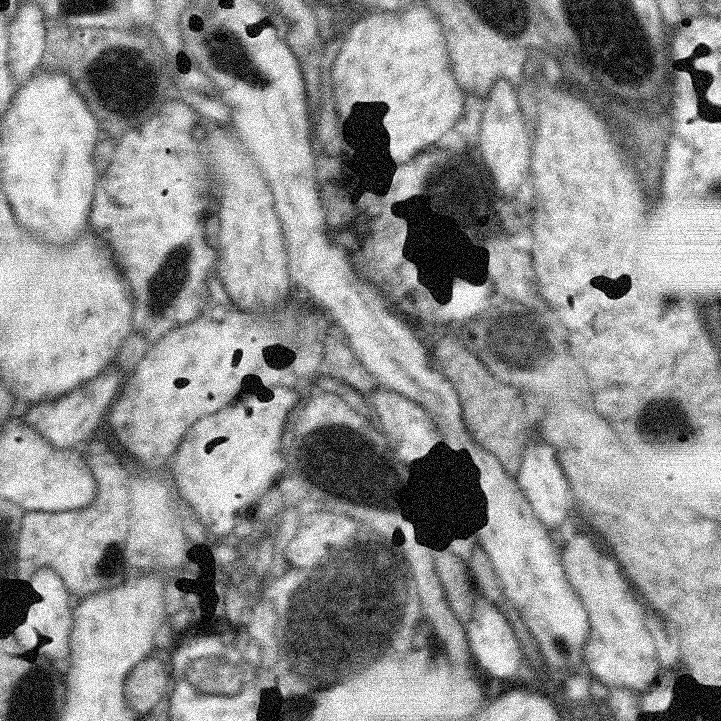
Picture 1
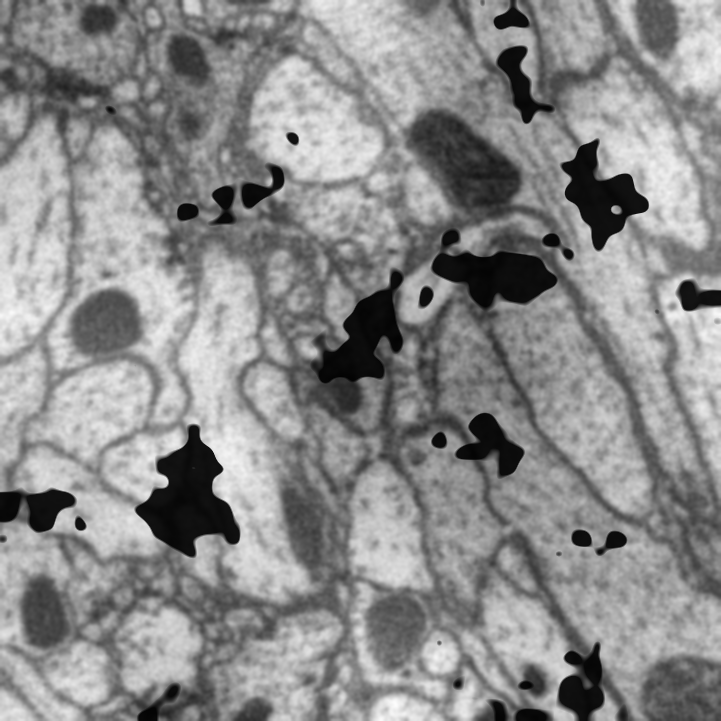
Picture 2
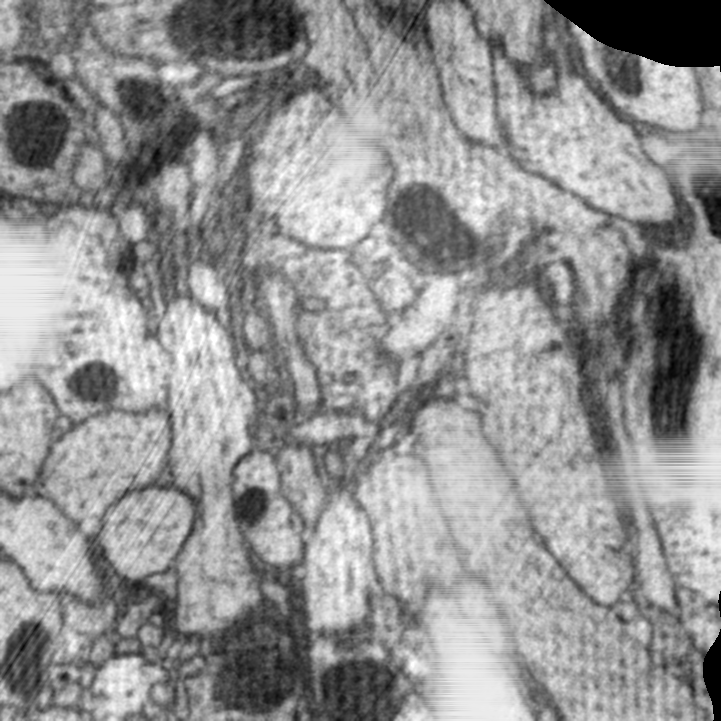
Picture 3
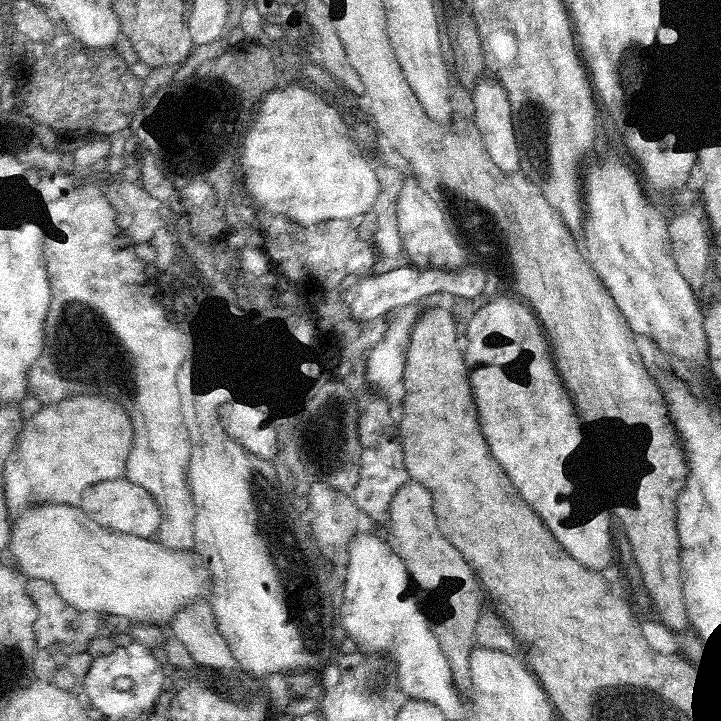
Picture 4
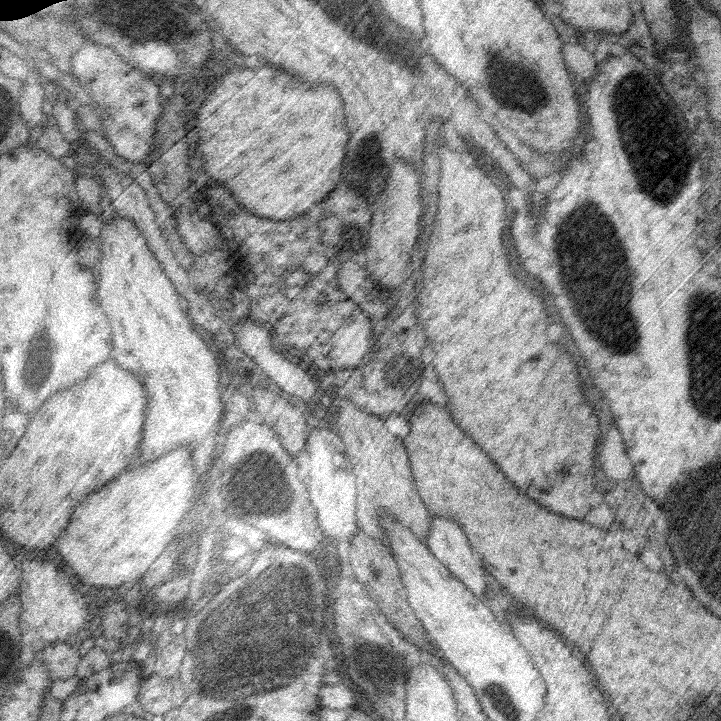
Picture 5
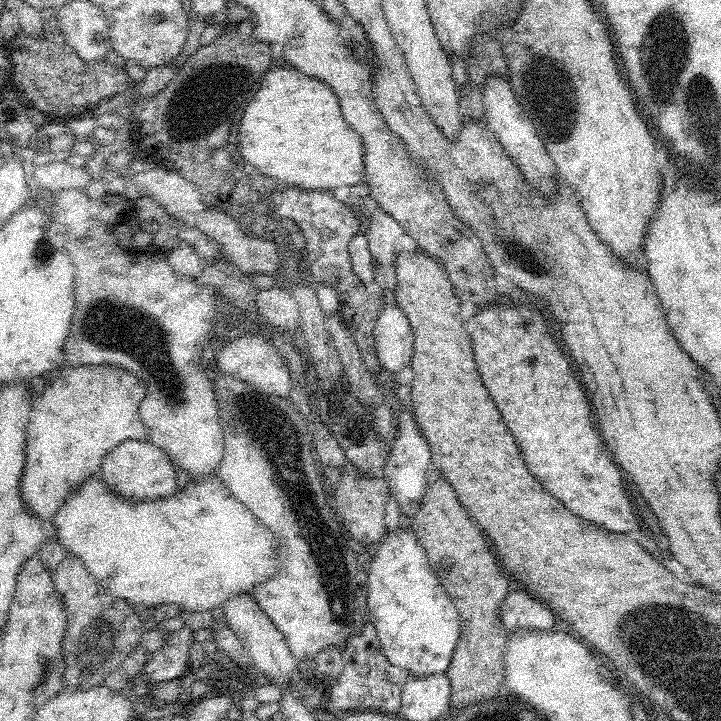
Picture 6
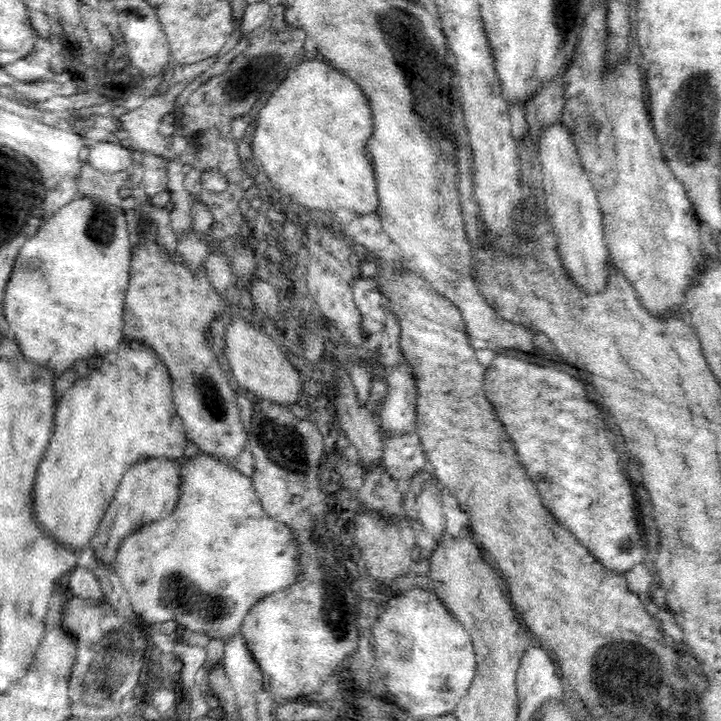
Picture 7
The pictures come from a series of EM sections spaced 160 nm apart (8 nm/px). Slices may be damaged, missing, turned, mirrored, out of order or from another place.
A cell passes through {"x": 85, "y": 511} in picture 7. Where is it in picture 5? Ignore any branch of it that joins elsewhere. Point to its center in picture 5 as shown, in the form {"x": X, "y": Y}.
{"x": 71, "y": 447}

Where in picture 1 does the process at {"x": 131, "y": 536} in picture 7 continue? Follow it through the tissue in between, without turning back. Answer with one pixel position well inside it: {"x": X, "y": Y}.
{"x": 25, "y": 468}

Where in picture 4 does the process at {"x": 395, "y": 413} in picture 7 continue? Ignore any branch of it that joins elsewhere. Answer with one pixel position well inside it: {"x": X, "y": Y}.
{"x": 389, "y": 359}

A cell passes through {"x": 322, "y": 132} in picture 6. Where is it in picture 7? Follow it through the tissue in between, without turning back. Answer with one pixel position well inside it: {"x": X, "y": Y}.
{"x": 313, "y": 141}

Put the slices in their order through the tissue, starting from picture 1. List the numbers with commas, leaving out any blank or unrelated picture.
1, 5, 3, 2, 4, 6, 7

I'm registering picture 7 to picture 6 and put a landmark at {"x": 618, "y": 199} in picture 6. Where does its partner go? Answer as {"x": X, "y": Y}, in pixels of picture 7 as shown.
{"x": 641, "y": 216}

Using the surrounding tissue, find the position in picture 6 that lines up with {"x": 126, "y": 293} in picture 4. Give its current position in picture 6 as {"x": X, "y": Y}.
{"x": 147, "y": 256}

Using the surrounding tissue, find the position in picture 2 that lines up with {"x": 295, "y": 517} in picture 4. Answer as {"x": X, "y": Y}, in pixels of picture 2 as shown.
{"x": 306, "y": 471}

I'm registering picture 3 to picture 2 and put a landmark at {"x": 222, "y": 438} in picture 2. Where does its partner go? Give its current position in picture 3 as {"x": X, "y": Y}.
{"x": 213, "y": 517}

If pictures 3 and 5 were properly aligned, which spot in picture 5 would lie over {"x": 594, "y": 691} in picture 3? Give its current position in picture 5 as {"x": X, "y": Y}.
{"x": 597, "y": 622}

